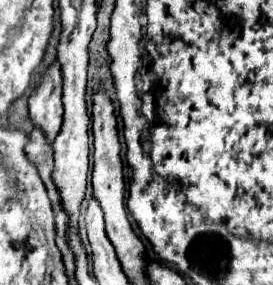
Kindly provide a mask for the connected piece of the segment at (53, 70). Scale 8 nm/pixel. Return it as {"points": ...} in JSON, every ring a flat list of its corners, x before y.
{"points":[[54,63,48,67,42,83,34,89,28,99,30,119,34,127,40,127,46,135,46,141,52,143,62,125,62,75,60,65]]}

